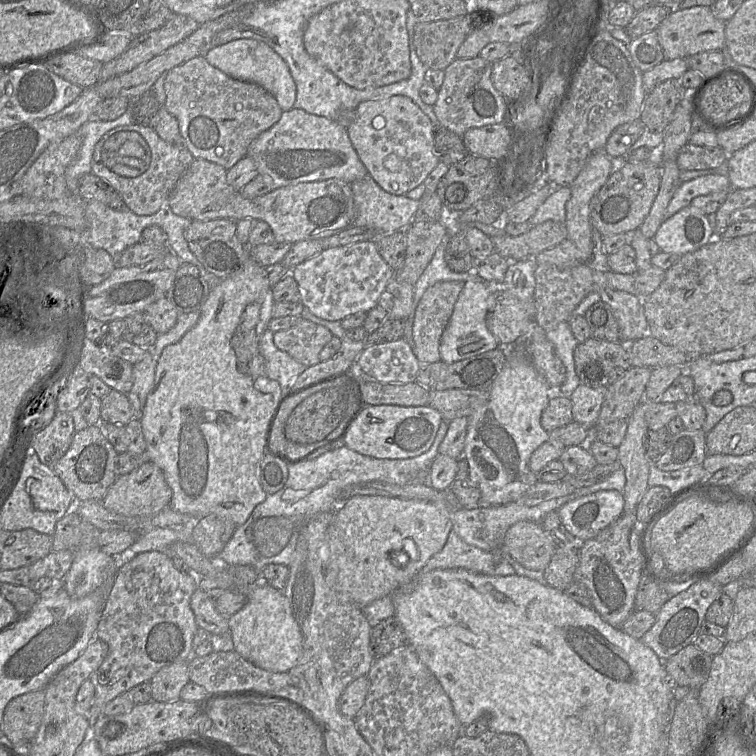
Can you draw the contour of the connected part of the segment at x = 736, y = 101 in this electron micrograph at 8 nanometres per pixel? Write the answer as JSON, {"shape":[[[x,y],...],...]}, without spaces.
{"shape":[[[727,74],[704,88],[700,108],[714,122],[724,122],[748,113],[753,100],[754,93],[747,81],[741,76]]]}

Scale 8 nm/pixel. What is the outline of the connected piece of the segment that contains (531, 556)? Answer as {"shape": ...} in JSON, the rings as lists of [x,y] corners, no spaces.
{"shape":[[[519,521],[506,532],[503,550],[523,567],[544,571],[555,552],[555,543],[542,524]]]}

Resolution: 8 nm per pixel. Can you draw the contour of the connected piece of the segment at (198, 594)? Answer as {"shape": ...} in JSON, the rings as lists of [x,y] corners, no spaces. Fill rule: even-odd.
{"shape":[[[199,588],[195,590],[190,606],[198,627],[214,635],[229,634],[228,617],[218,612],[214,599],[207,593]]]}

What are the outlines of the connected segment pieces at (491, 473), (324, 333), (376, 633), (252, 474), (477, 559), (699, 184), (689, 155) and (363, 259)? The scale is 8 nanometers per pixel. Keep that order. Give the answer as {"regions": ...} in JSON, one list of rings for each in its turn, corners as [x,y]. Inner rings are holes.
{"regions":[[[[510,346],[507,348],[507,360],[500,374],[494,380],[487,391],[487,398],[485,402],[477,407],[470,416],[468,416],[468,426],[465,437],[465,446],[461,458],[467,460],[469,466],[468,478],[474,482],[480,490],[481,502],[485,505],[500,506],[511,502],[515,502],[530,486],[538,482],[537,474],[533,473],[529,468],[529,459],[532,453],[540,447],[543,443],[549,440],[549,433],[544,430],[541,425],[541,415],[543,410],[548,405],[553,392],[558,393],[558,389],[552,389],[545,378],[535,369],[529,356],[527,355],[524,346]]],[[[303,319],[299,324],[274,332],[275,345],[306,367],[318,364],[319,354],[333,334],[329,329]]],[[[391,616],[371,627],[370,645],[374,657],[378,658],[407,645],[407,637],[398,620]]],[[[249,252],[249,258],[239,270],[229,277],[221,279],[216,286],[210,289],[209,297],[200,312],[197,324],[178,342],[166,346],[158,359],[154,384],[147,396],[140,420],[146,441],[147,460],[153,462],[161,469],[172,490],[170,507],[181,514],[189,515],[195,520],[208,515],[215,515],[230,520],[235,527],[239,527],[248,520],[255,507],[267,497],[267,493],[263,490],[257,476],[257,466],[268,451],[268,436],[271,423],[286,394],[286,392],[283,393],[277,381],[267,376],[265,360],[259,350],[260,339],[268,329],[268,323],[273,318],[272,309],[274,303],[266,268],[261,266]]],[[[452,530],[444,547],[428,560],[418,576],[434,569],[465,569],[489,576],[516,575],[513,567],[496,553],[467,544]]],[[[708,174],[699,176],[681,183],[674,193],[664,215],[667,219],[682,208],[691,205],[697,196],[708,195],[715,192],[731,192],[732,187],[727,175]]],[[[688,143],[679,152],[677,164],[680,170],[705,170],[721,167],[728,157],[721,147],[707,148]]],[[[368,240],[324,249],[295,266],[290,274],[298,283],[305,308],[319,318],[341,322],[351,314],[375,308],[394,270],[381,257],[375,242]]]]}

